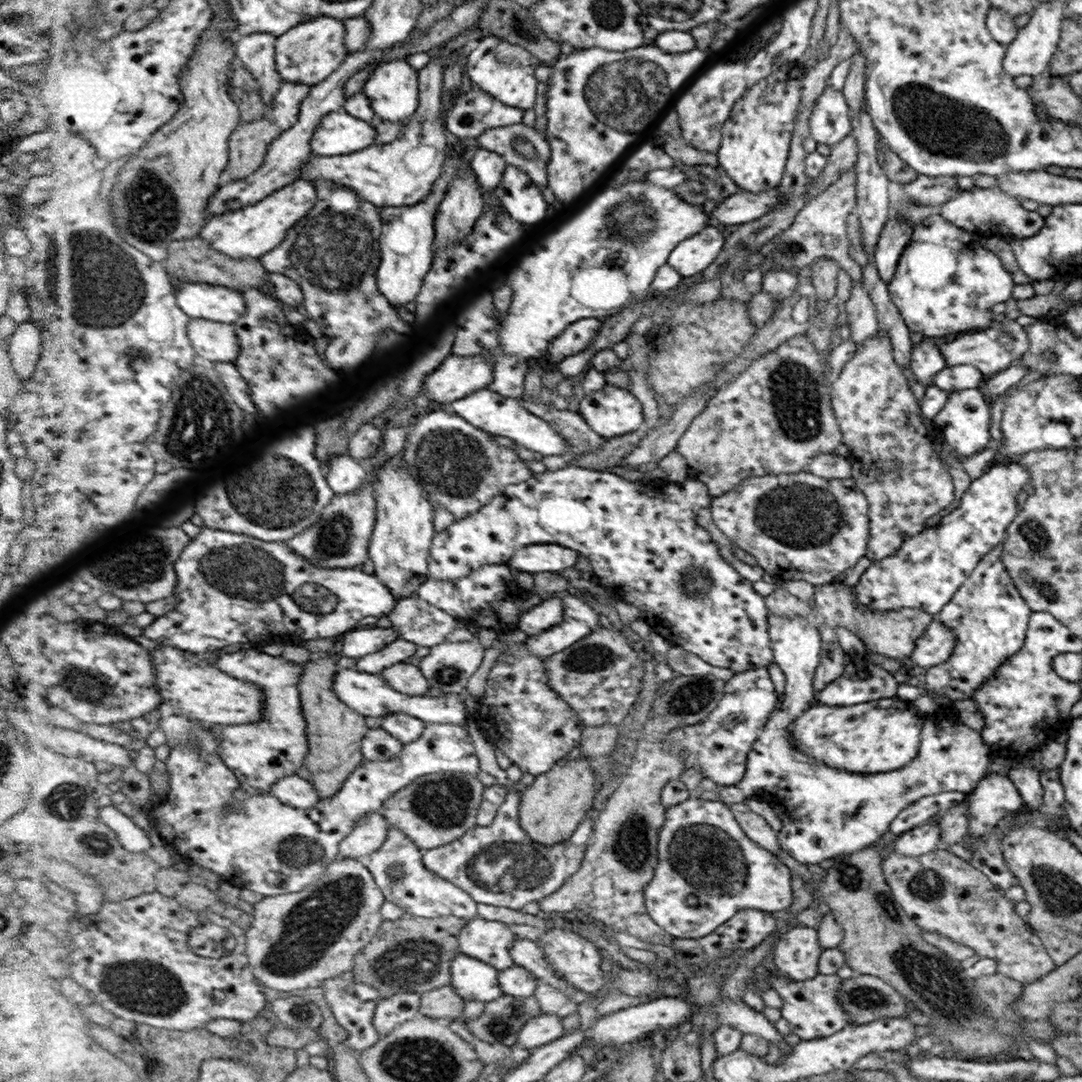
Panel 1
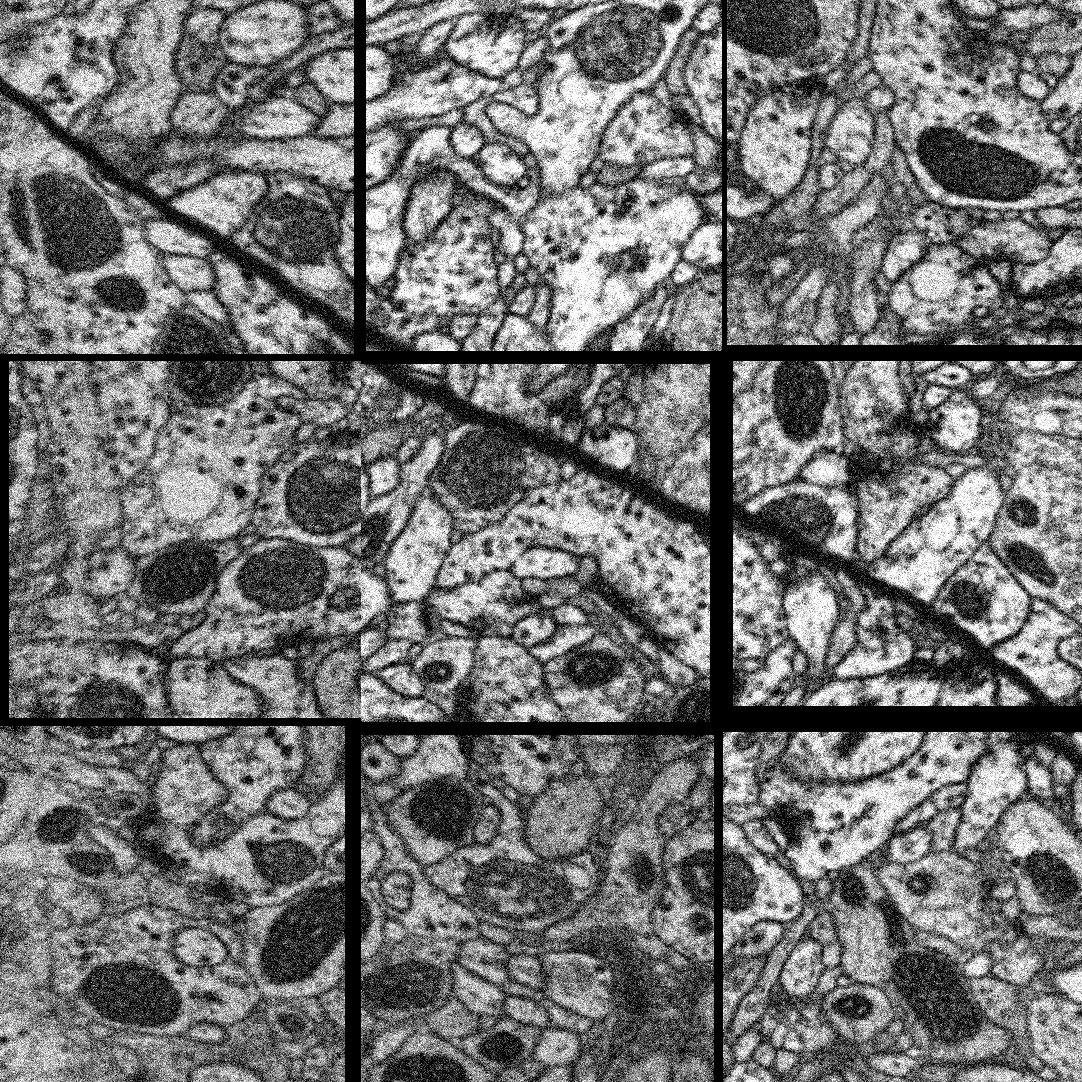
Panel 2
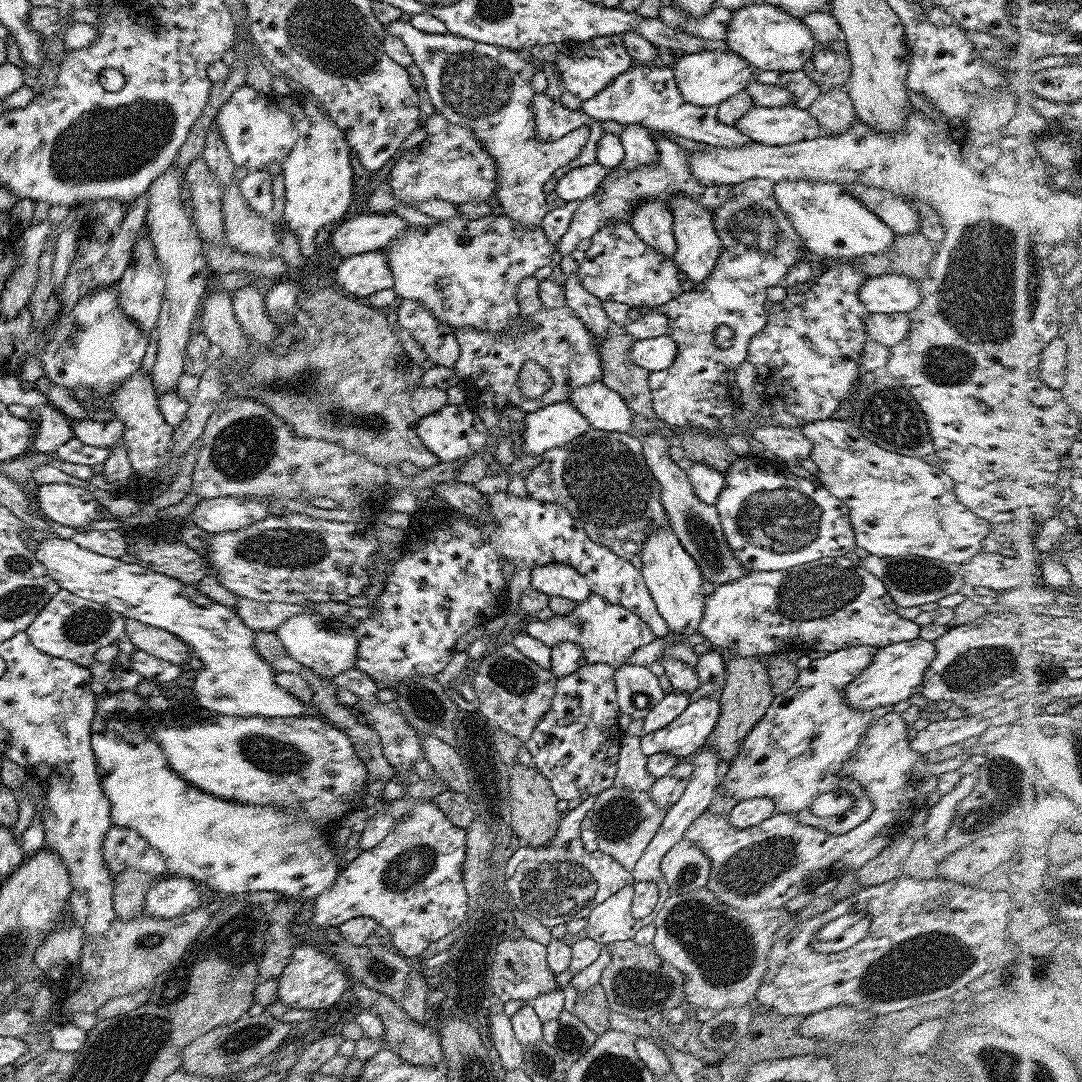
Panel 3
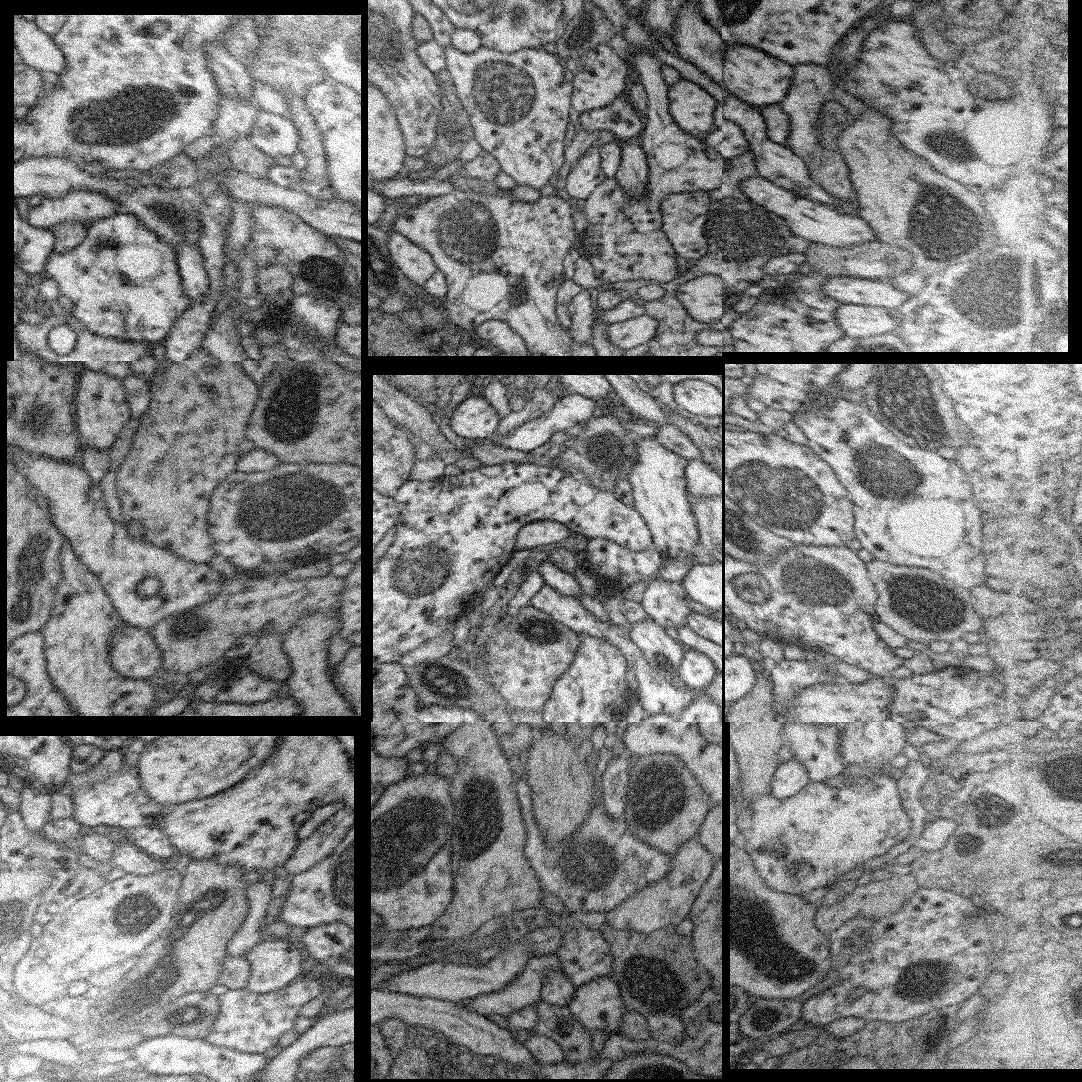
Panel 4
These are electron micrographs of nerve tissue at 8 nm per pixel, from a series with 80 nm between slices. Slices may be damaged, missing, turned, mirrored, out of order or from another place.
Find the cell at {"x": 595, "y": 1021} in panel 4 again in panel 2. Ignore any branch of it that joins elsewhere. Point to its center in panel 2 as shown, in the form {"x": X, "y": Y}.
{"x": 483, "y": 998}

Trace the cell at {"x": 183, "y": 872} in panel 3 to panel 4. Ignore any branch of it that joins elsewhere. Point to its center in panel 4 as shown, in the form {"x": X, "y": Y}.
{"x": 253, "y": 822}

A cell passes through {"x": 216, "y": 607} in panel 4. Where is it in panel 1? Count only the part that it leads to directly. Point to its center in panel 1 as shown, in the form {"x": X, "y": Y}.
{"x": 892, "y": 634}

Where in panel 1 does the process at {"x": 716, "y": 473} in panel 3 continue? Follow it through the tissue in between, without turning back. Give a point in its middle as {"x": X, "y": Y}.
{"x": 343, "y": 474}

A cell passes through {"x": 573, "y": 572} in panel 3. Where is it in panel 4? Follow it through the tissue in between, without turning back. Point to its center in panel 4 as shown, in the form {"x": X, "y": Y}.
{"x": 539, "y": 532}

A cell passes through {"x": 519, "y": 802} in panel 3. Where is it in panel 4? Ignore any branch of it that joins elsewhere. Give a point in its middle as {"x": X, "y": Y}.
{"x": 562, "y": 796}

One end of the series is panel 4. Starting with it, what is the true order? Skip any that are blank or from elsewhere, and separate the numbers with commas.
4, 1, 2, 3

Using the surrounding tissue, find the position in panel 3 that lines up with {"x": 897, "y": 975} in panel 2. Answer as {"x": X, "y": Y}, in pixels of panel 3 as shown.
{"x": 170, "y": 1030}

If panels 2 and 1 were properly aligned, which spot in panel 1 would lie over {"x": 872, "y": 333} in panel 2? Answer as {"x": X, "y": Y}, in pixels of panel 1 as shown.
{"x": 874, "y": 328}

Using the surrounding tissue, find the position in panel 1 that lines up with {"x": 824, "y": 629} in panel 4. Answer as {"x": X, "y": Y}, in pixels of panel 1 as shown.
{"x": 240, "y": 618}

